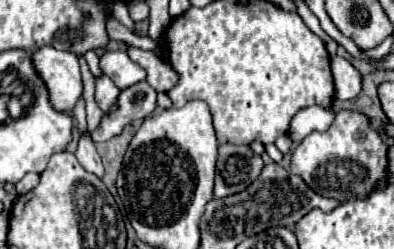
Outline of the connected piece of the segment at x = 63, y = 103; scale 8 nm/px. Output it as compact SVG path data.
M46 47L38 49L38 53L30 53L30 57L36 73L48 89L50 105L58 111L72 111L82 95L82 77L76 55Z

